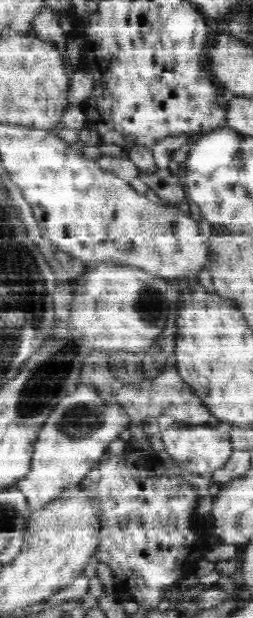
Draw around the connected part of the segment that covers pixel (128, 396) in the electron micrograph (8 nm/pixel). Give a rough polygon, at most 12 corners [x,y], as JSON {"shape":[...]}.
{"shape":[[161,371],[157,383],[123,387],[121,403],[133,421],[147,415],[210,417],[177,371]]}

